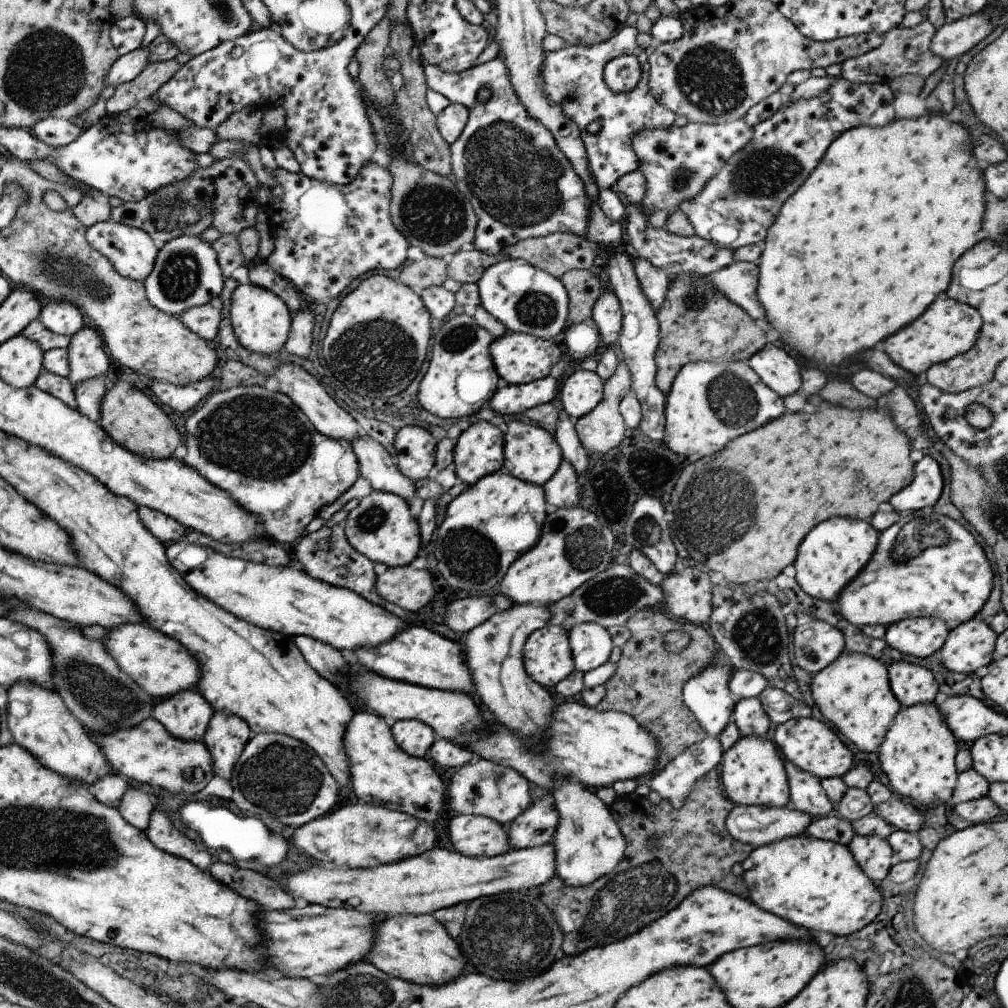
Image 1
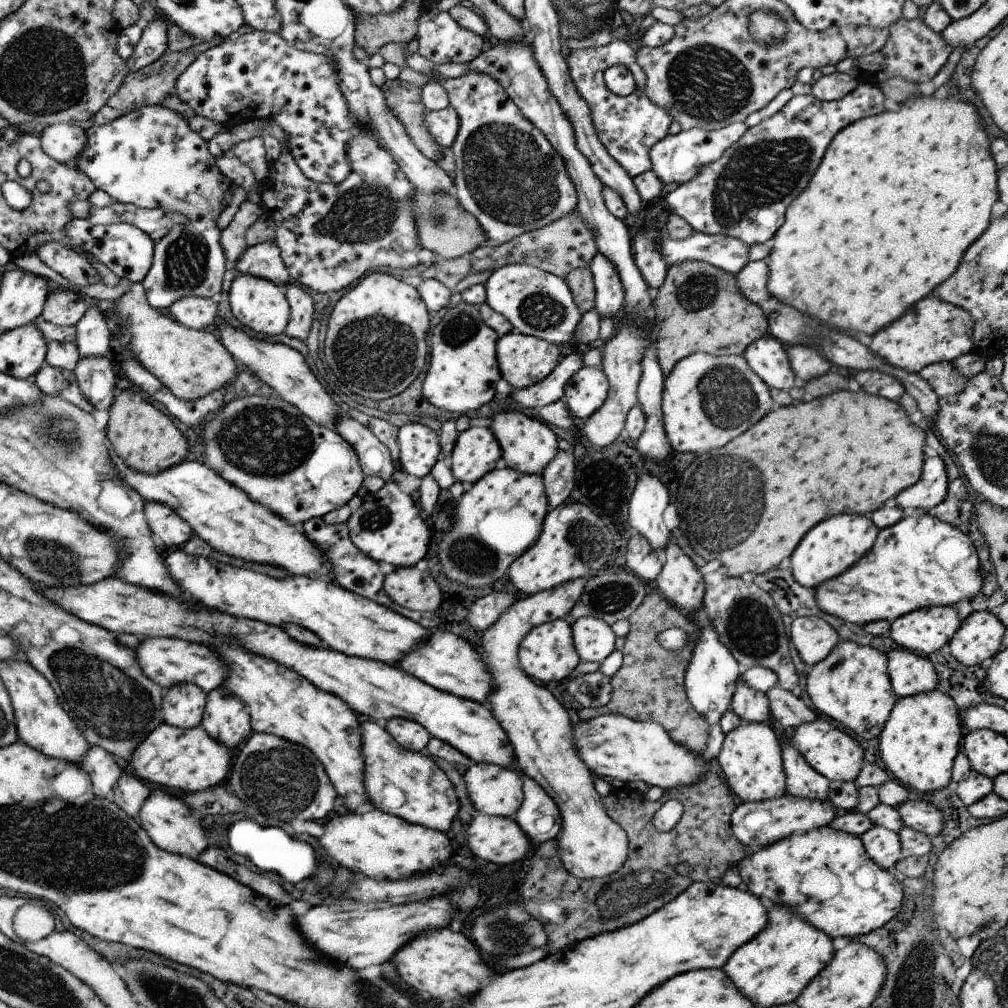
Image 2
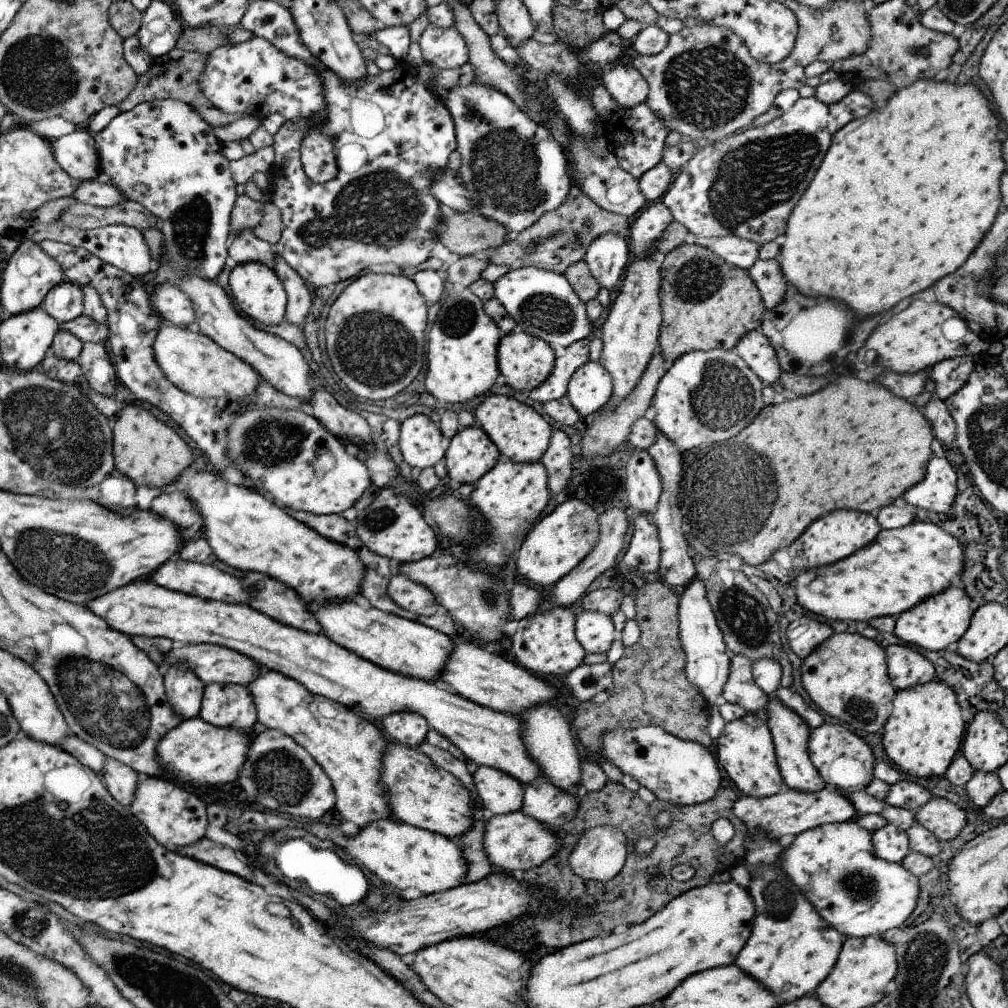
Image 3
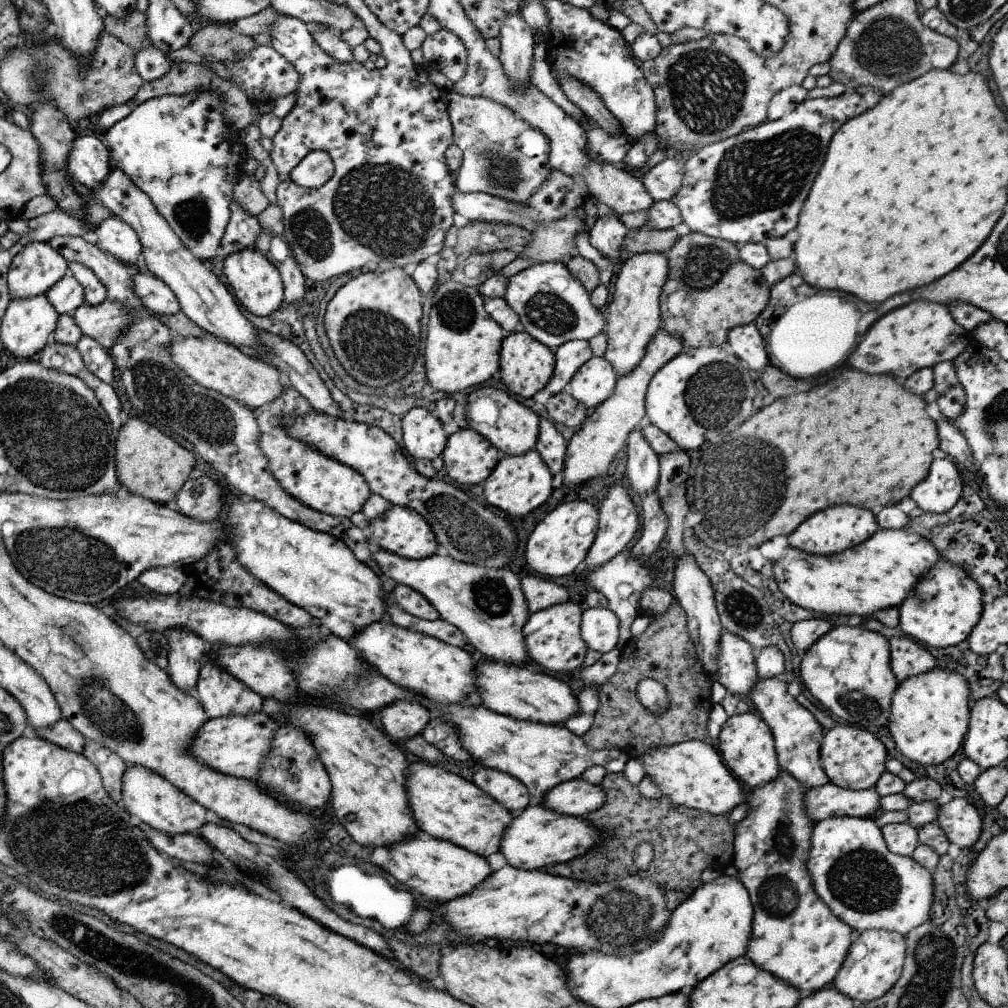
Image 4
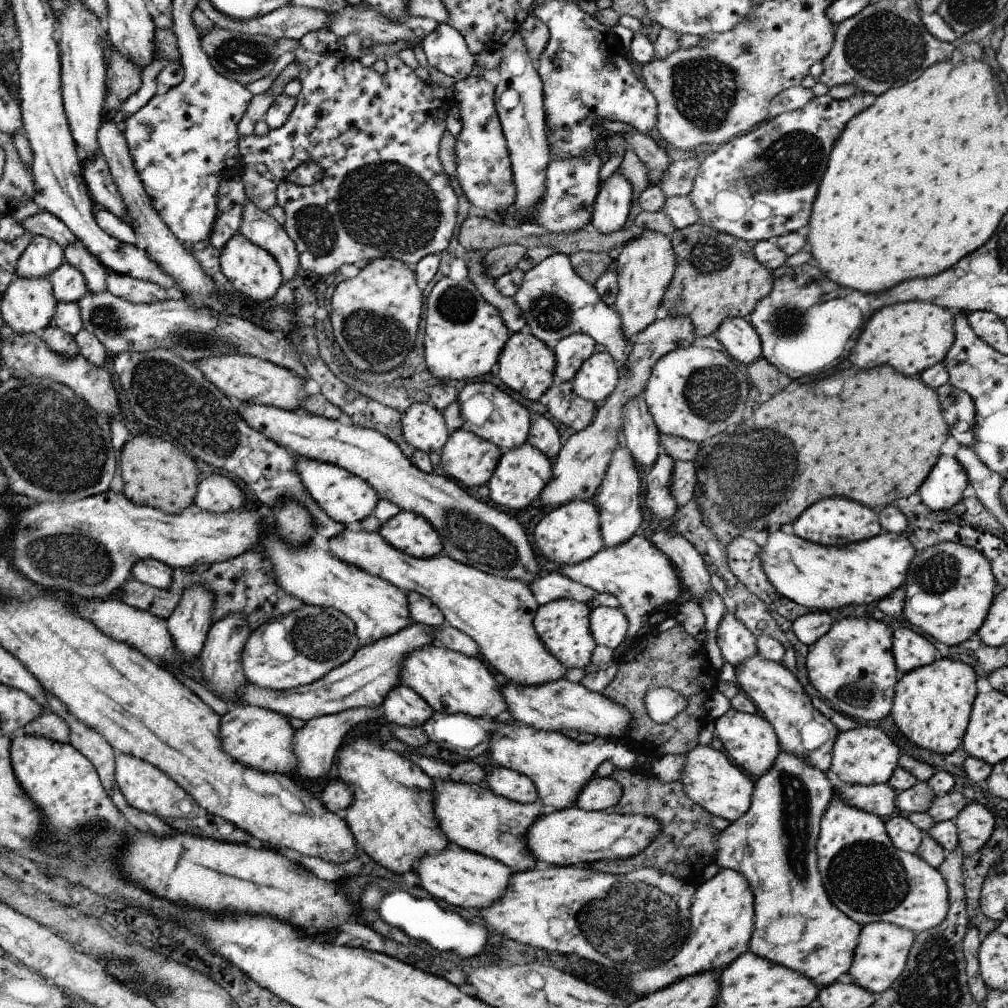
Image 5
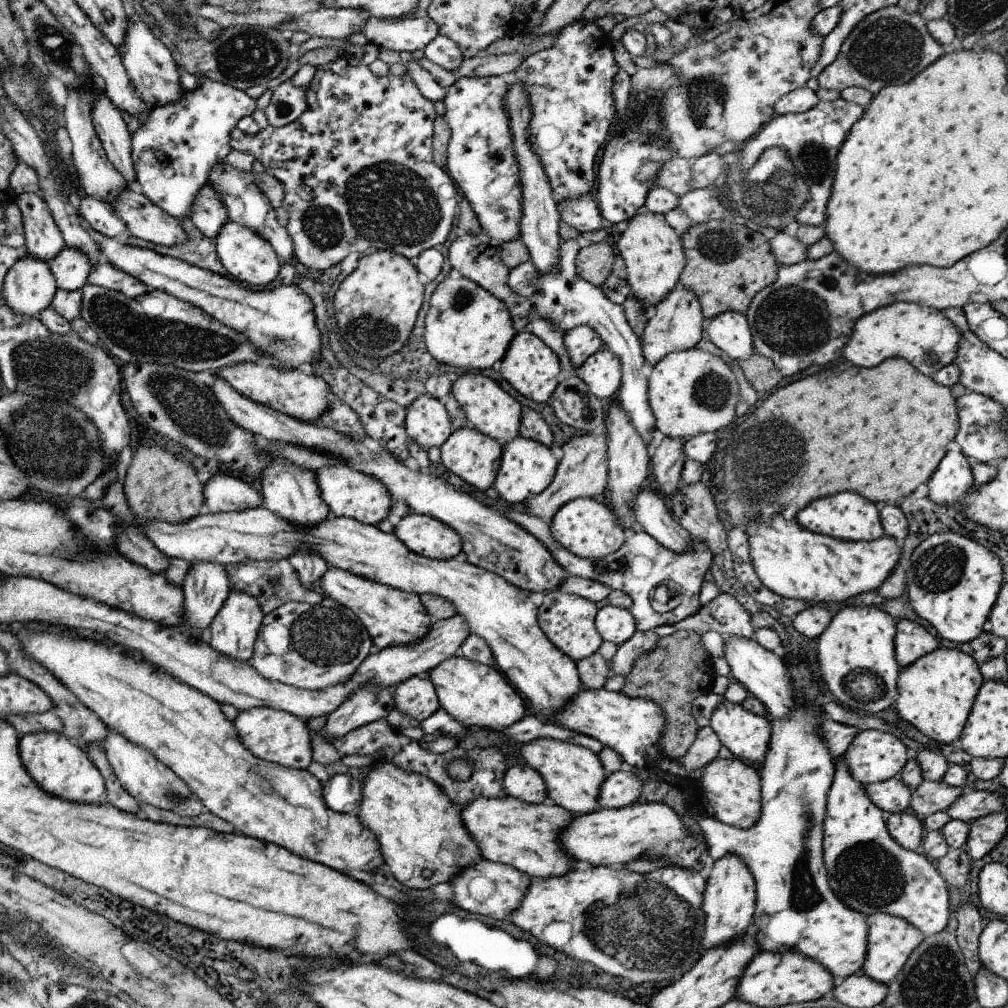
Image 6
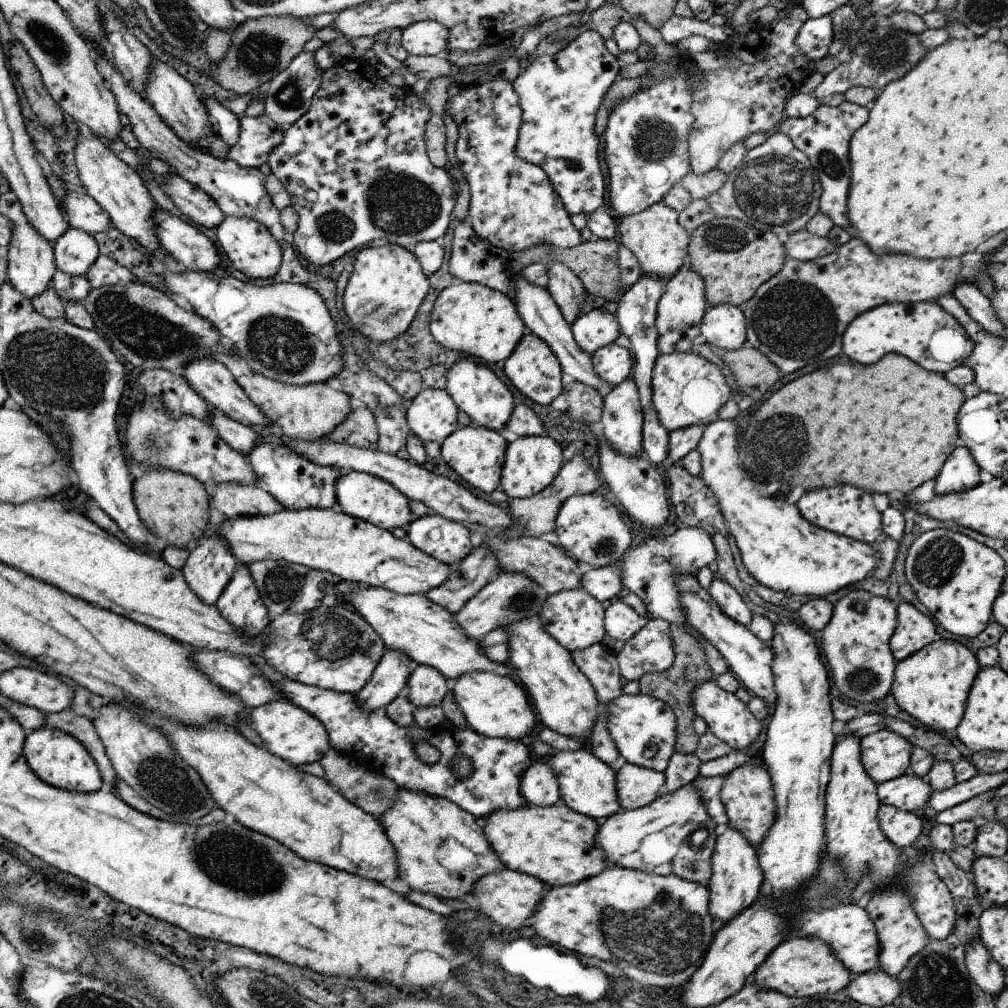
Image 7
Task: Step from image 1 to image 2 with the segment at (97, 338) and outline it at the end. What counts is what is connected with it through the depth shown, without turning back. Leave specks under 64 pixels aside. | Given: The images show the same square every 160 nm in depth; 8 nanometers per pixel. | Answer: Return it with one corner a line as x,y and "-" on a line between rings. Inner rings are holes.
93,305
77,322
78,334
74,342
82,357
110,356
115,352
114,338
102,311

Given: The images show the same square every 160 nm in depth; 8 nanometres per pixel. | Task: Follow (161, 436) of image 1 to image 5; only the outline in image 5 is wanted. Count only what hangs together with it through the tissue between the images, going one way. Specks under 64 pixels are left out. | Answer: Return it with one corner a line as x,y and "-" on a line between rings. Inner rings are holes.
149,432
134,436
123,446
119,464
125,482
122,492
130,502
145,507
165,511
169,515
179,515
193,506
197,496
198,468
192,457
174,448
168,441
152,436

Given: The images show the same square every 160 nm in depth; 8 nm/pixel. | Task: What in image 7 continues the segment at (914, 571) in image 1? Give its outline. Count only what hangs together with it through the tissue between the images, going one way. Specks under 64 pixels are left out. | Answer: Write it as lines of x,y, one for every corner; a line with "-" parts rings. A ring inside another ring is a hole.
718,420
704,428
702,438
696,446
700,452
702,473
701,478
708,488
718,498
718,506
726,522
729,534
734,536
736,545
745,568
754,576
762,586
766,586
776,592
786,592
791,595
810,596
811,598
824,598
828,594
852,586
856,582
864,580
867,576
874,574
878,556
874,546
847,538
834,532
818,528
810,524
798,511
794,504
786,500
787,496
762,496
758,490
758,482
748,476
740,461
741,440
738,438
740,432
734,420

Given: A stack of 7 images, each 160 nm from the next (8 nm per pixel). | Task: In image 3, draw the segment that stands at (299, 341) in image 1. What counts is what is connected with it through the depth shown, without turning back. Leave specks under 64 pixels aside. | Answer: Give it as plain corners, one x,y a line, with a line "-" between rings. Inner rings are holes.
280,255
274,261
273,269
281,277
285,289
289,291
289,305
286,307
286,320
303,326
312,304
306,281

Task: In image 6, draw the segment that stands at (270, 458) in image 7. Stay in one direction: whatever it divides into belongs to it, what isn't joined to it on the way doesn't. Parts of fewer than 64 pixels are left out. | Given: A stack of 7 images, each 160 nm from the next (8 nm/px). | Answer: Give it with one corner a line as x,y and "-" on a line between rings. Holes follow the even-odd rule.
282,460
266,466
266,470
262,470
260,479
262,480
263,506
280,518
284,518
286,522
300,528
312,528
330,516
330,508
324,504
320,496
320,488
316,484
314,471

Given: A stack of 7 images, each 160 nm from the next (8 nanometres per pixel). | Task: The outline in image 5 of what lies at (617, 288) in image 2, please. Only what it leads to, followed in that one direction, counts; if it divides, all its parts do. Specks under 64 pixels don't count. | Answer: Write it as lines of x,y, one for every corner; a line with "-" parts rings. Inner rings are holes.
620,170
615,171
599,184
590,225
602,234
619,231
628,220
633,200
632,185

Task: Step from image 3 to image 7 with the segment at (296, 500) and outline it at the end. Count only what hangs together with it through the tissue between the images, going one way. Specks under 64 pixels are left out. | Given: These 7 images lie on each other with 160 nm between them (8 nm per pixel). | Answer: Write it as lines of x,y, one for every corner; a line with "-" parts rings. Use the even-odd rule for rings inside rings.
358,471
342,474
336,480
334,492
342,513
372,523
373,526
378,526
380,529
392,532
396,528
405,528
413,522
410,500
402,492
396,490
392,484
376,476

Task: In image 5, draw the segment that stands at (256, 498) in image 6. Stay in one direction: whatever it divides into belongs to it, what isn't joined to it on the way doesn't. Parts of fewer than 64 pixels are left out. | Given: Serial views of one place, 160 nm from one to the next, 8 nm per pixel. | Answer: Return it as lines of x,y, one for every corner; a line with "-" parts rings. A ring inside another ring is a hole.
213,473
202,480
194,507
211,513
225,513
244,506
245,494
230,478

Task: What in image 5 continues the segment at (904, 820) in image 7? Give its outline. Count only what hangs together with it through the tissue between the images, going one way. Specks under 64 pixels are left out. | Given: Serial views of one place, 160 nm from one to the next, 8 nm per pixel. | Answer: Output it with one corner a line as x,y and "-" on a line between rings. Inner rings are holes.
902,816
886,819
885,827
893,845
907,853
916,853
925,835
911,820

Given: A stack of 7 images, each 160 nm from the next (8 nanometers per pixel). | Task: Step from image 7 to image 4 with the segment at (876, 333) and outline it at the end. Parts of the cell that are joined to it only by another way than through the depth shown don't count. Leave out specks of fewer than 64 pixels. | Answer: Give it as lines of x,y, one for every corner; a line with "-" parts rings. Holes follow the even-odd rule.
917,300
909,302
900,308
895,308
886,314
886,316
882,315
860,338
862,342
858,342
858,346
856,346
856,350
850,354
850,364
856,368
856,370
862,370
862,372
868,372
868,374
892,374
892,376
896,376
896,378
908,378
913,372
917,370
922,370
923,368
936,366
938,363
943,363
946,361
953,361
959,354
962,354
962,351
969,344
970,339
974,339
972,333
967,331
965,328
962,328
959,324
956,324
956,321
953,319
951,312
949,311
948,305
937,303
934,301
925,301
925,300

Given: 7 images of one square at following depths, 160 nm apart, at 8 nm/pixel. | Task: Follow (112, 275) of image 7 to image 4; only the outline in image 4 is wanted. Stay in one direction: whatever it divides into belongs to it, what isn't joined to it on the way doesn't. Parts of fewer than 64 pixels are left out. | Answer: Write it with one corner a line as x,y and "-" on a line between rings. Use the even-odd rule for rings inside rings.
145,270
133,272
133,291
143,306
156,316
173,315
181,310
173,290

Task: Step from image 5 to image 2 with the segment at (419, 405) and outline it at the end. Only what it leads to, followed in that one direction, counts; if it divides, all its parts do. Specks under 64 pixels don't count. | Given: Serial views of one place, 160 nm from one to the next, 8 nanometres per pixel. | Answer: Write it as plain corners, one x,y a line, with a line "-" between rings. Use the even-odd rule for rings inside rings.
406,423
397,432
399,463
403,471
421,479
442,456
439,433
422,423

